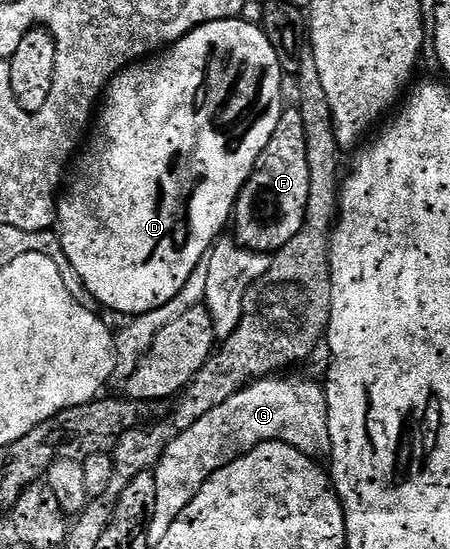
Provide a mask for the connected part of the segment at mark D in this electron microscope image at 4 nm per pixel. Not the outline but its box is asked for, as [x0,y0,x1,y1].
[58,19,285,315]

